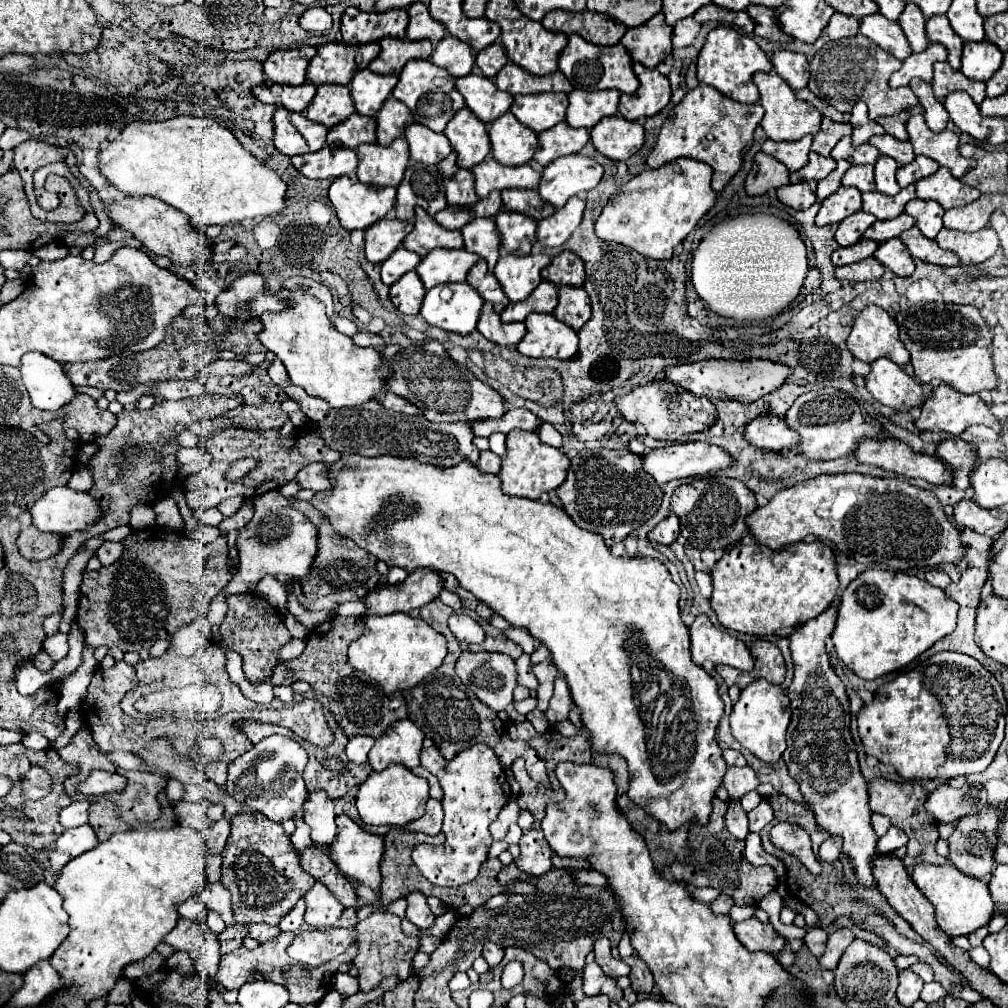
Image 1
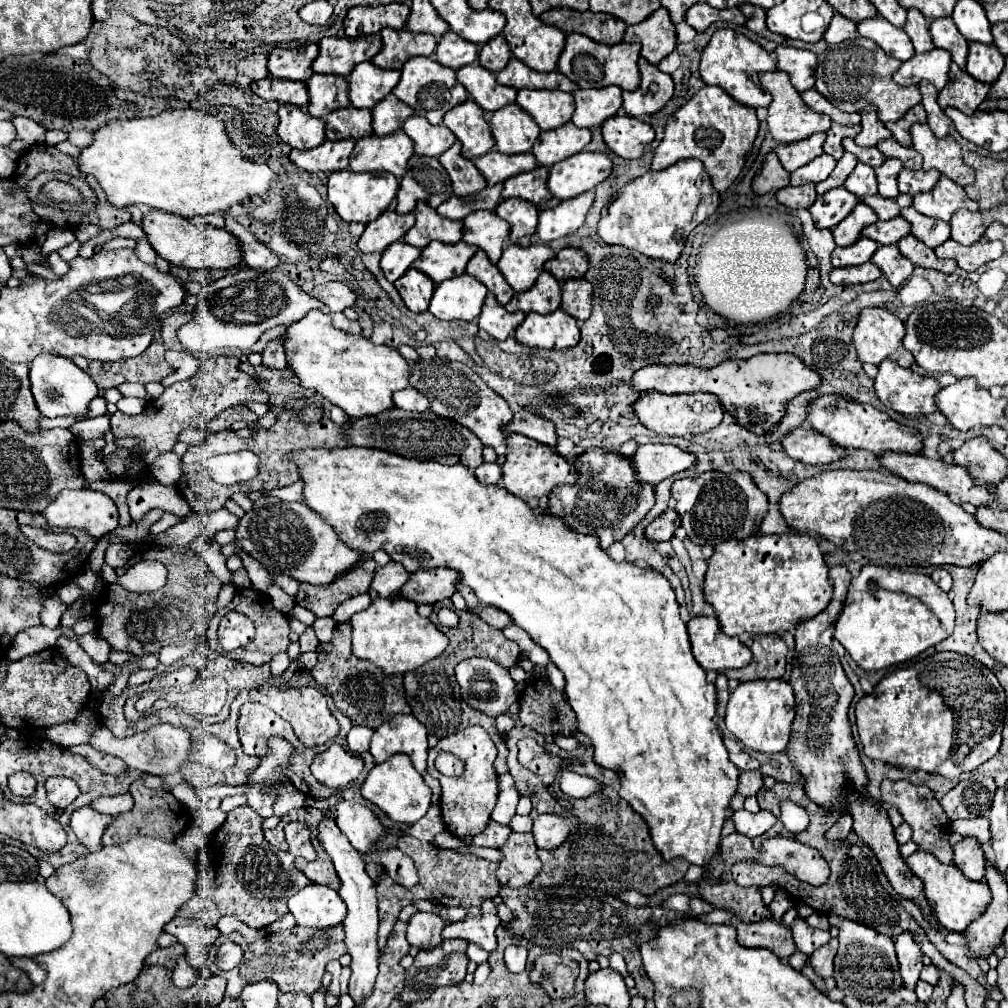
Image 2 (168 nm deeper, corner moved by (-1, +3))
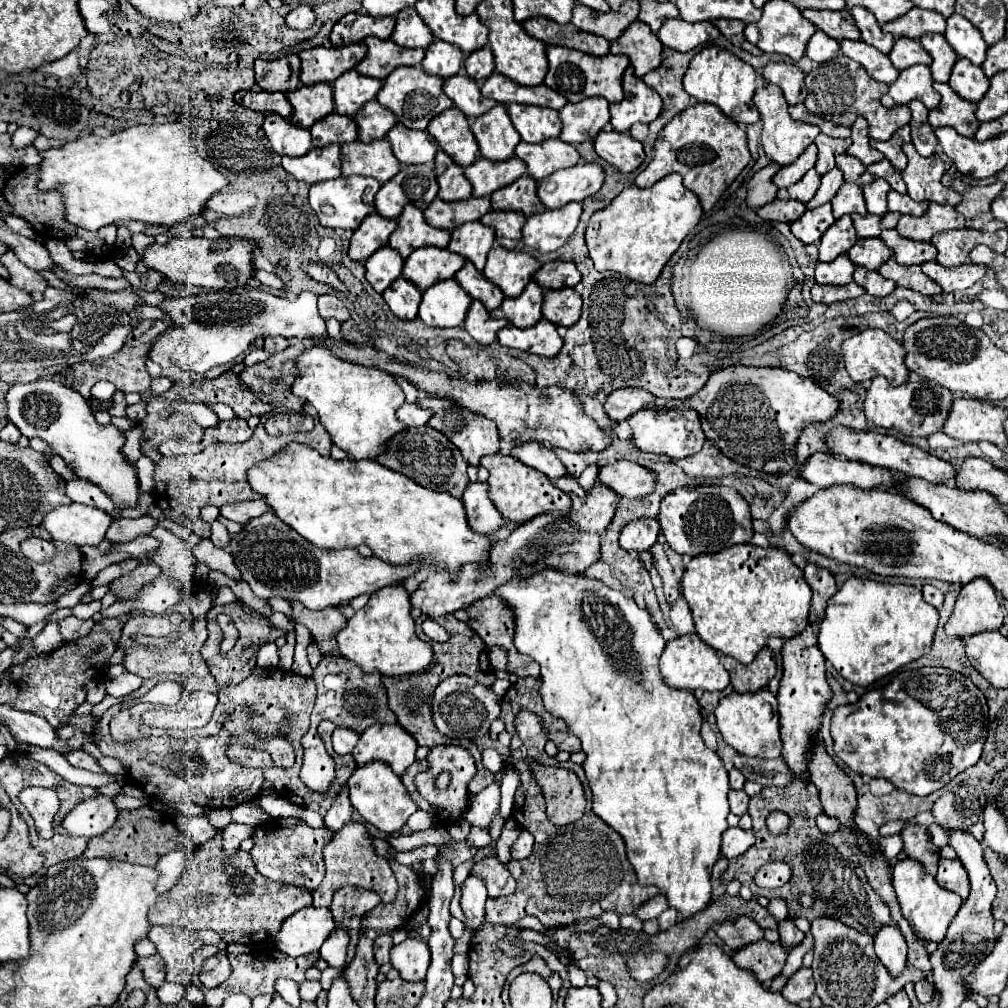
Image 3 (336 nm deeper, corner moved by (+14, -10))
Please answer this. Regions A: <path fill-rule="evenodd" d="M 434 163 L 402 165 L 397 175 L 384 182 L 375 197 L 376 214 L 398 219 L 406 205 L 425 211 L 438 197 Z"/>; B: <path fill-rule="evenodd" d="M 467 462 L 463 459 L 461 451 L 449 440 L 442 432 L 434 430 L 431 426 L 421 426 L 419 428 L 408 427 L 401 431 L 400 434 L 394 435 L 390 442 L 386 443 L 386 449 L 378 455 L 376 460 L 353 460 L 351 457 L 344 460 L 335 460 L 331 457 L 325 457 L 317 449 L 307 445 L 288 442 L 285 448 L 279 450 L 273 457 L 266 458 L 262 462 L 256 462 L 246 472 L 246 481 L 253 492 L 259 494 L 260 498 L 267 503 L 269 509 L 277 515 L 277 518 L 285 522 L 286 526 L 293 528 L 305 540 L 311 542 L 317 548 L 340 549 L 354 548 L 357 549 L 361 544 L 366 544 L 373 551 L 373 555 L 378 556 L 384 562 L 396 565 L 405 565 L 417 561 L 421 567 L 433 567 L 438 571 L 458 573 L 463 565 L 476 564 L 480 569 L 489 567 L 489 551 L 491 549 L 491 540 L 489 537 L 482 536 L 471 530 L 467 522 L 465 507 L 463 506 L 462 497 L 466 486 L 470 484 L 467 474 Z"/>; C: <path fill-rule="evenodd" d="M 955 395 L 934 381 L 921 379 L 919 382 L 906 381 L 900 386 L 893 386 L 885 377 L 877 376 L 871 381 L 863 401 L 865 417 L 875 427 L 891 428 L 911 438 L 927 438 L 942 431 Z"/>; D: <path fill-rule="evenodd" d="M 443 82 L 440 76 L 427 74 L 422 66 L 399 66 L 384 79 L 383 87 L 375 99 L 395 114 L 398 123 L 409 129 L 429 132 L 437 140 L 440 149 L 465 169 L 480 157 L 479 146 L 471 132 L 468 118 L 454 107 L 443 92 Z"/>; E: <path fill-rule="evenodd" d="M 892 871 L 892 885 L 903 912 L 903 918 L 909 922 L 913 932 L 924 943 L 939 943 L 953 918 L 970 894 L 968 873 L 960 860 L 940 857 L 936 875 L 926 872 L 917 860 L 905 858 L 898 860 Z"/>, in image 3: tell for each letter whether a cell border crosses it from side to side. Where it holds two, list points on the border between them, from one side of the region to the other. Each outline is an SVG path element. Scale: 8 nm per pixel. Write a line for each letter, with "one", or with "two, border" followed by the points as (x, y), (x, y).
A: one
B: two, border (375, 460), (390, 469), (403, 473), (425, 487), (435, 491), (445, 491), (461, 499)
C: one
D: two, border (453, 107), (448, 107), (438, 113), (426, 125), (426, 130)
E: two, border (934, 875), (934, 879), (943, 888), (956, 893), (964, 900)

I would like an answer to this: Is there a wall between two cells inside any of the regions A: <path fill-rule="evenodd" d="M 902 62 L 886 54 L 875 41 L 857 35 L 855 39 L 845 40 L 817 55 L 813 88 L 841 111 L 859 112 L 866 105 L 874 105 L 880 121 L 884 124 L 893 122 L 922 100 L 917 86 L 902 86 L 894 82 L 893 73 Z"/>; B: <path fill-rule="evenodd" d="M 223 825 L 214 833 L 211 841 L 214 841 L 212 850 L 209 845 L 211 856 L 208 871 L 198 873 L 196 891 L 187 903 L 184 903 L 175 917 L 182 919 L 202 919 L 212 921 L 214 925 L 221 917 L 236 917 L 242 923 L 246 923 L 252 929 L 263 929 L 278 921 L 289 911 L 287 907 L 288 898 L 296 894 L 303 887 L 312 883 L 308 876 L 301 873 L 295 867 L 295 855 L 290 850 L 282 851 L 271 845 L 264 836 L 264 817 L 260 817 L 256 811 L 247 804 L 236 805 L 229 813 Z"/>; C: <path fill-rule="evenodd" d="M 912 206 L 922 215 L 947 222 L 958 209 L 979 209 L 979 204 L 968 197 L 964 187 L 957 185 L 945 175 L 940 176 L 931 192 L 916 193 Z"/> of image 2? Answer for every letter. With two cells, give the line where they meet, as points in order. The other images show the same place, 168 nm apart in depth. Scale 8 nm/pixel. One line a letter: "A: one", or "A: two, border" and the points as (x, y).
A: one
B: one
C: one

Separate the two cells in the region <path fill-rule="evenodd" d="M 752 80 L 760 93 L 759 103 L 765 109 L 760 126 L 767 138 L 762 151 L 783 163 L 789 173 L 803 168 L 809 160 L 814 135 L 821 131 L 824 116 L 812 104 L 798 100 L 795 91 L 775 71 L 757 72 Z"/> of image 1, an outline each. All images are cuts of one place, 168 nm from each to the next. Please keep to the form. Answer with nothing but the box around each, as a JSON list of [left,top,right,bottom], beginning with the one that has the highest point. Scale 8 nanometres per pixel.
[[753,71,823,142],[762,134,814,173]]

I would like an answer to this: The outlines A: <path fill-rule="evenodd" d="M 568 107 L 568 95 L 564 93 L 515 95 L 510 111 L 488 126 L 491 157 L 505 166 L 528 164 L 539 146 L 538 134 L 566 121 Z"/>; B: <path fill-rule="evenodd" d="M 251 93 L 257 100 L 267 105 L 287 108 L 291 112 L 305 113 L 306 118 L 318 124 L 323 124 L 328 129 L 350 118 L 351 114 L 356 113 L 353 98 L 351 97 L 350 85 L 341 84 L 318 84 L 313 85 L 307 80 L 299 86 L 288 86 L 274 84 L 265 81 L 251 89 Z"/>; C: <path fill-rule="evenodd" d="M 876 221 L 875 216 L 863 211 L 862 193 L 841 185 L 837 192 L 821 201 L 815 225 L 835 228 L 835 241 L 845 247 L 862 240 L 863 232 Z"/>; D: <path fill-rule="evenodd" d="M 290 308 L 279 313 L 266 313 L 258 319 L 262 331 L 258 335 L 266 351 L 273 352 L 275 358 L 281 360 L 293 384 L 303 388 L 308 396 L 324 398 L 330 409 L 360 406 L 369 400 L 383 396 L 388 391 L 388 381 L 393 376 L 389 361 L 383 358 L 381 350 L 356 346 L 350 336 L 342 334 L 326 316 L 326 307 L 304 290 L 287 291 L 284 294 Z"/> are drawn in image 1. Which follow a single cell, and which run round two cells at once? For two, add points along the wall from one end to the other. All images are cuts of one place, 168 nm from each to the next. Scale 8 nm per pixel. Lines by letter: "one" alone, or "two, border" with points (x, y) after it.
A: two, border (510, 110), (523, 124), (530, 127), (537, 134)
B: two, border (316, 85), (315, 93), (305, 112)
C: two, border (861, 209), (847, 215), (835, 227)
D: one

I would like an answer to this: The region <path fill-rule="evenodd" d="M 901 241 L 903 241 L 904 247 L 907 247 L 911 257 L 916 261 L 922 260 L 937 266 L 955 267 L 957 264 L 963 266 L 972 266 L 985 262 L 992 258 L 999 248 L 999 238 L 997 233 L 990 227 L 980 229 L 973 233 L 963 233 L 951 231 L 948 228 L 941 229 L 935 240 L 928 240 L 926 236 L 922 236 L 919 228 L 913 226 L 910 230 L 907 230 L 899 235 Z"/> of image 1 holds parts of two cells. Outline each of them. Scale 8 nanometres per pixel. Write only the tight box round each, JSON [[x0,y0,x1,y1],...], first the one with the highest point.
[[899,226,959,267],[934,227,999,266]]

